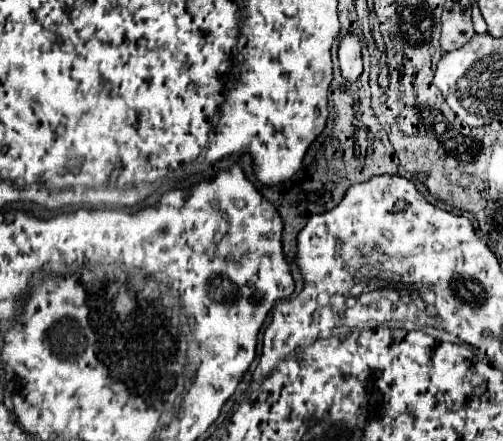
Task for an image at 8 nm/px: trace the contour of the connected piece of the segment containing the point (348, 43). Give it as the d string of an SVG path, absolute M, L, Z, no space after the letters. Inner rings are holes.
M342 33L338 39L338 61L340 71L346 81L356 81L362 73L362 53L360 41L354 33Z

